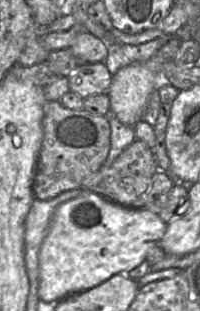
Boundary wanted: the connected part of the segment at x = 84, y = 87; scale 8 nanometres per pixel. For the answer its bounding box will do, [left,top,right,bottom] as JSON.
[67,62,111,99]

